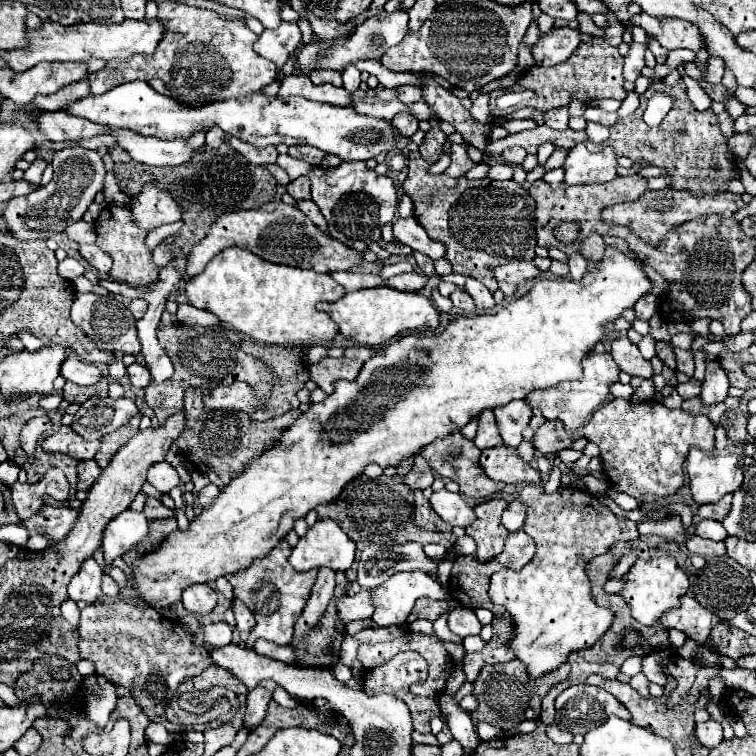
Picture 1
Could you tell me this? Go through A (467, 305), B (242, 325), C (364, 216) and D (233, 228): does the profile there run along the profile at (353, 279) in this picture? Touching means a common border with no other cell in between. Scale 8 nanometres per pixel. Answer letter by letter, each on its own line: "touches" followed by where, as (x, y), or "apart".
A: apart
B: touches (338, 282)
C: apart
D: touches (339, 270)

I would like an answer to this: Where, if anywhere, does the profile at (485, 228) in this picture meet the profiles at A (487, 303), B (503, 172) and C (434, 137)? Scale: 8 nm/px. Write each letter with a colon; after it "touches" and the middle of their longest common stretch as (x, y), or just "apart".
A: touches (480, 283)
B: touches (497, 179)
C: touches (423, 158)

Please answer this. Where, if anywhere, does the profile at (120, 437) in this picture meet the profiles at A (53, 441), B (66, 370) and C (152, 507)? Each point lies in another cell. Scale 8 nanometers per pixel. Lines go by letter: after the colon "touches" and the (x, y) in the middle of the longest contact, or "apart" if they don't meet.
A: touches (97, 449)
B: apart
C: apart

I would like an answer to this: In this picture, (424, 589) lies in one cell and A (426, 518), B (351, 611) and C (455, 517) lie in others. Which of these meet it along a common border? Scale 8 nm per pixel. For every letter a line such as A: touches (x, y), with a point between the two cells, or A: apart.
A: apart
B: touches (371, 603)
C: apart

